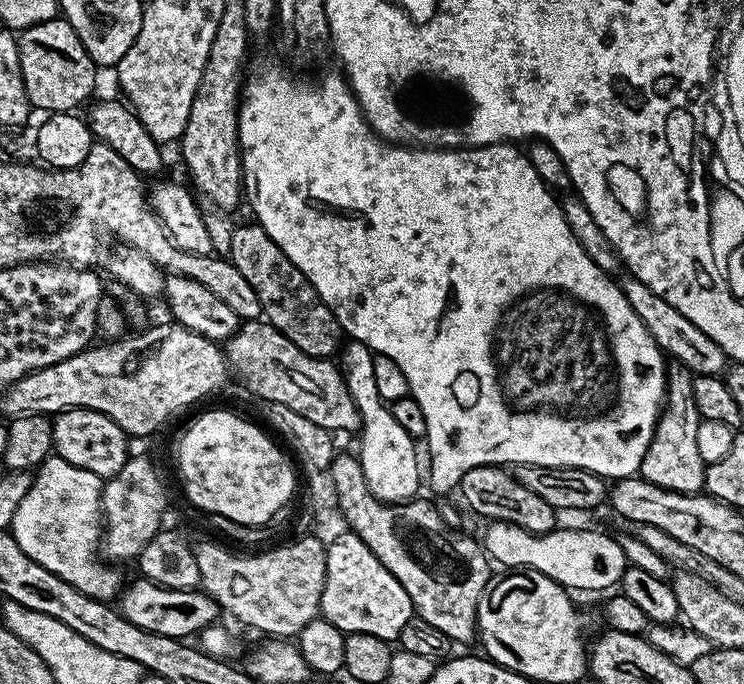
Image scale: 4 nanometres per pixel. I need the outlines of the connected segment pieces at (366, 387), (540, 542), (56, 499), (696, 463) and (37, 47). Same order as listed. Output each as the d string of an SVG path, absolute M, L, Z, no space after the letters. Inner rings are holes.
M360 340L347 341L338 356L338 367L344 376L354 404L359 408L361 420L360 452L358 459L363 468L367 486L384 503L402 504L417 495L420 466L416 440L395 421L389 405L378 394L374 377L374 354Z
M501 520L489 523L487 527L482 535L482 547L497 565L505 564L508 570L541 572L565 590L577 588L580 592L600 592L603 588L615 589L630 567L615 535L591 532L593 529L588 526L557 527L556 531L541 536Z
M51 455L39 468L35 469L30 490L14 514L10 525L12 537L22 546L22 550L38 566L50 570L60 580L70 582L82 594L95 600L112 602L122 591L119 567L109 566L102 559L102 477L90 470L82 470L58 455Z
M672 362L666 368L666 391L660 419L656 422L656 429L650 438L650 446L646 446L646 454L640 463L639 476L646 482L654 482L654 486L662 486L662 490L674 490L687 496L699 493L704 488L704 470L706 459L700 449L700 427L702 421L698 414L698 406L694 406L693 372L686 366Z
M57 18L23 29L19 33L16 45L22 66L22 82L26 82L26 94L33 109L40 111L41 108L44 114L72 112L95 90L98 66L90 58L86 46L82 46L78 34L74 34L74 26L70 26L68 20Z

